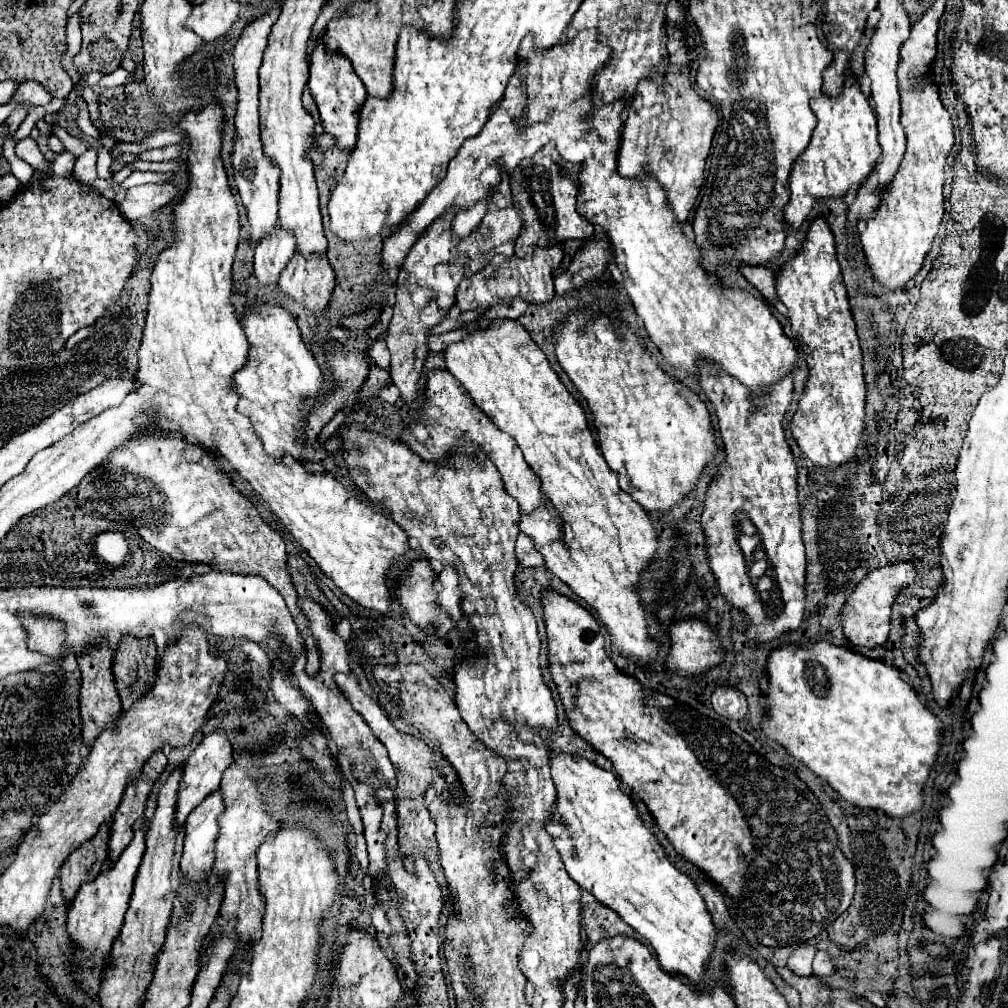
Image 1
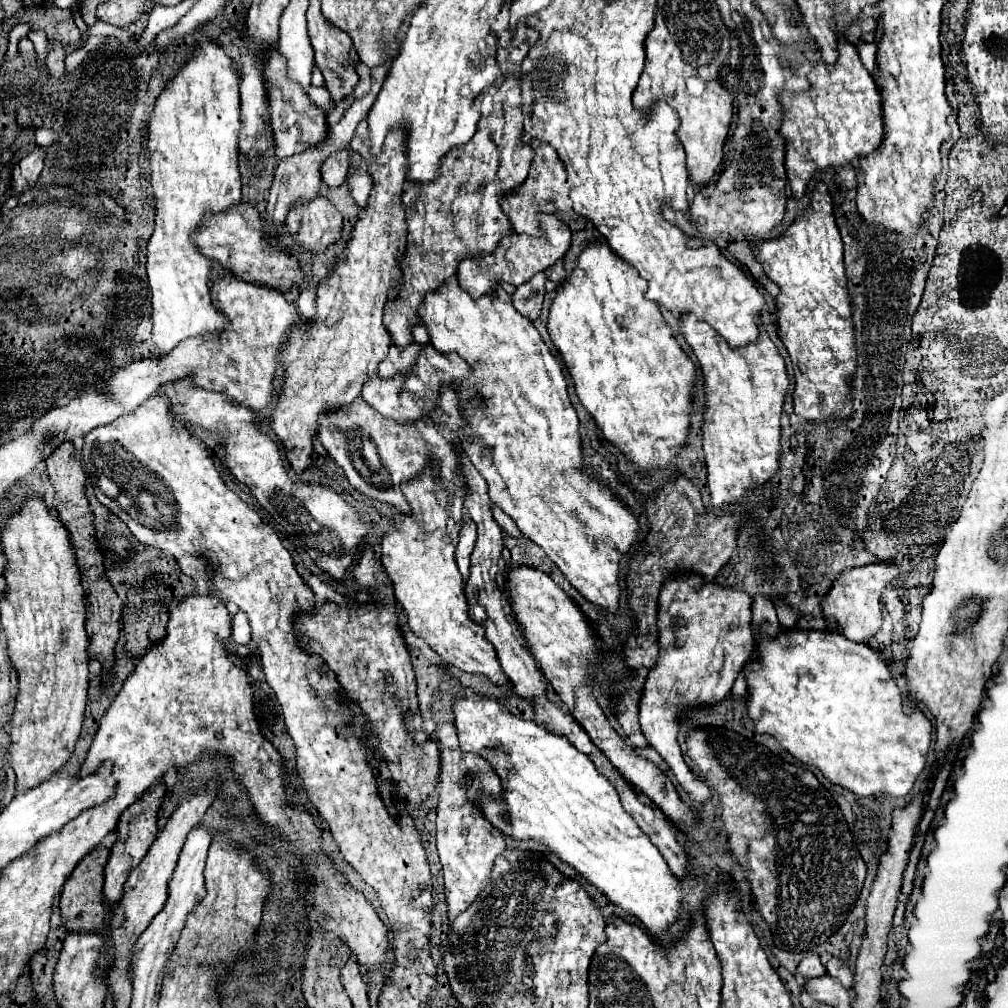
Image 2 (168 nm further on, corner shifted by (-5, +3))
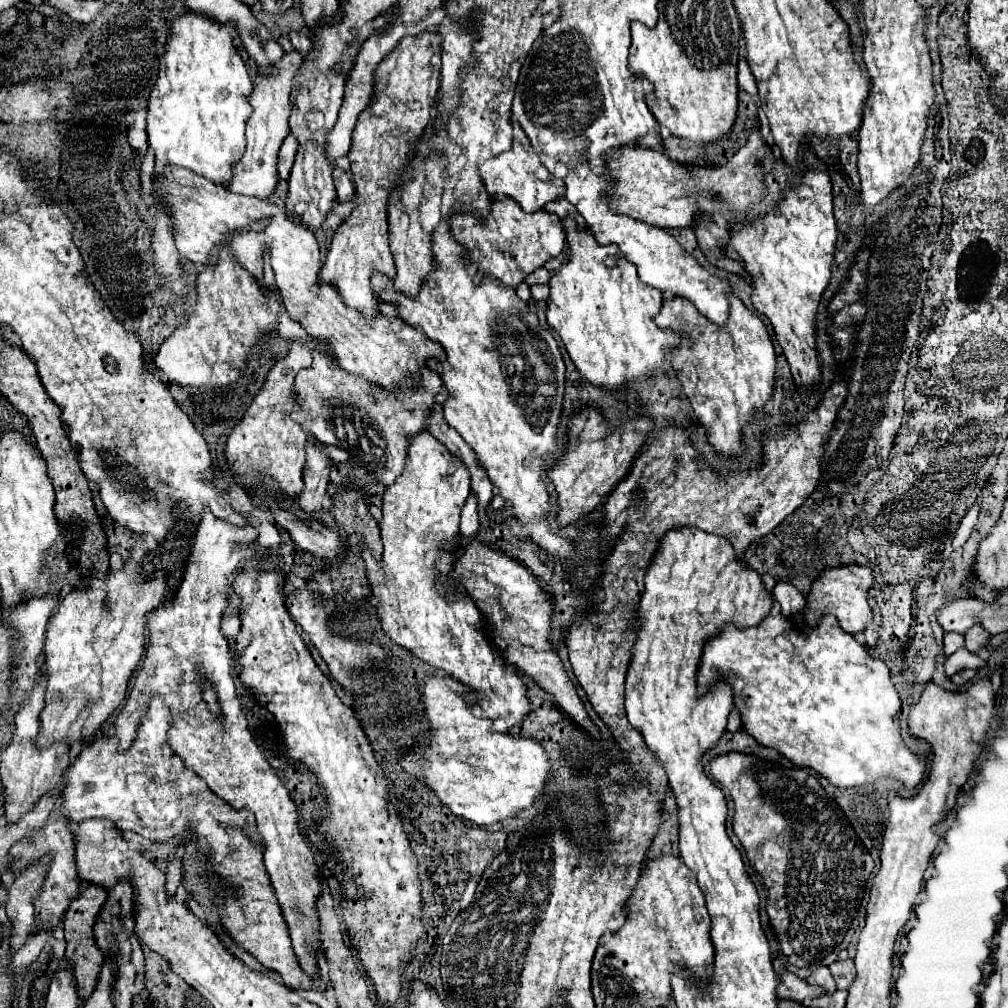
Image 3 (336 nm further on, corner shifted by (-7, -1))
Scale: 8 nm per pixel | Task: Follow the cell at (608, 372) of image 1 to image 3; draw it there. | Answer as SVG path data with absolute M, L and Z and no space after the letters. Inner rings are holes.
M563 219L561 225L565 227L567 249L571 251L571 255L569 263L563 265L559 271L555 271L555 275L549 281L551 295L547 299L547 323L565 343L565 349L575 367L579 369L581 377L593 387L601 387L605 391L615 393L617 411L625 413L627 405L623 397L627 395L627 389L631 389L631 385L635 385L641 379L655 377L657 369L661 369L665 361L671 361L671 355L679 347L681 337L669 327L667 329L657 327L655 317L663 307L663 295L657 289L651 289L639 281L635 265L629 263L625 257L621 257L615 245L597 243L597 239L587 229L579 229L573 219ZM613 253L619 255L619 263L615 267L607 267L605 257Z

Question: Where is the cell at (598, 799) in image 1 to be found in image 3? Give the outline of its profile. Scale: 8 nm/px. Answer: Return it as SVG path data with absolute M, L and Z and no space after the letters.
M451 677L425 679L423 699L431 719L431 747L407 753L401 765L405 771L423 779L423 783L449 805L451 813L479 827L517 817L543 797L551 775L551 759L533 737L491 731L491 719L475 717L471 705L465 701L467 687L449 681Z

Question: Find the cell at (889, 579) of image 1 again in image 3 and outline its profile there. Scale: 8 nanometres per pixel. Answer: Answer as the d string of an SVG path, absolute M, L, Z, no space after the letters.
M849 565L841 569L829 569L819 577L819 581L811 587L811 593L807 597L807 607L803 611L805 621L813 627L817 625L819 617L823 615L833 615L841 623L843 631L855 635L859 631L865 631L865 627L873 619L873 611L867 603L867 591L873 587L873 571L869 567L859 567L859 565Z

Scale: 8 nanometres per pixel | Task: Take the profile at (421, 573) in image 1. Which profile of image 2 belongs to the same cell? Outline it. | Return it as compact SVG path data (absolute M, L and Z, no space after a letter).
M421 473L421 477L405 481L405 497L409 501L409 513L401 515L401 521L385 531L381 539L381 563L393 581L395 597L407 613L411 631L421 637L437 655L441 655L445 663L467 673L481 673L489 677L489 681L497 685L503 695L511 695L513 685L501 669L493 645L485 639L485 627L469 619L469 605L463 593L465 581L455 563L455 547L459 541L457 535L463 525L465 489L445 489L445 485L437 485L437 481L433 481L433 473Z

